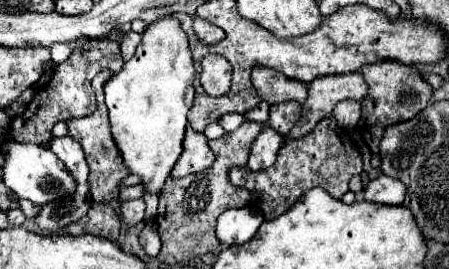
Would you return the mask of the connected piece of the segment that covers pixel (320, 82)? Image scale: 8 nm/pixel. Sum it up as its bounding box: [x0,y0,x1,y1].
[284,73,366,139]

